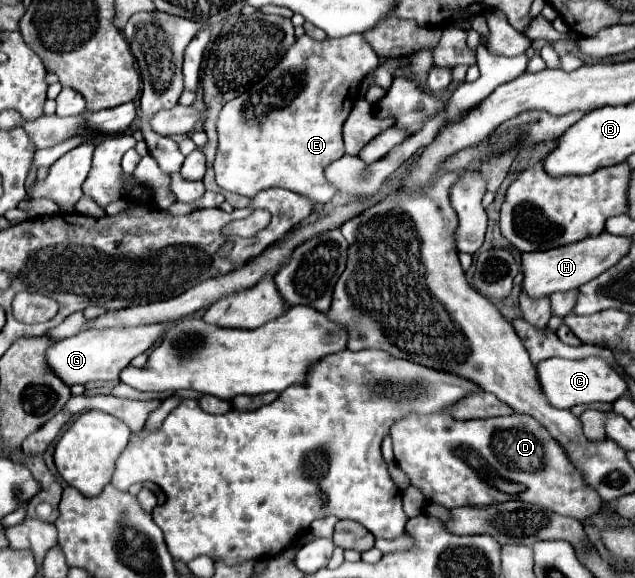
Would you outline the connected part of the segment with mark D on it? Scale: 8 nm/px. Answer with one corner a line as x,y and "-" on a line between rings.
448,413
436,415
408,415
398,421
392,431
394,457
398,467
408,475
410,483
420,489
426,501
444,505
446,509
464,507
464,505
492,505
504,501
526,501
544,505
560,515
576,517
584,521
592,513
598,513
602,499
594,489
584,485
582,475
568,461
562,445
550,437
550,433
528,415
510,415
510,417
492,417
492,419
470,419
460,421

